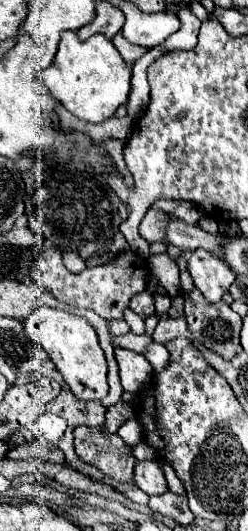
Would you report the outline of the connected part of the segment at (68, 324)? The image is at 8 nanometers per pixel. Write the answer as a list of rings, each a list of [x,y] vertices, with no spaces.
[[[48,306],[36,308],[30,318],[24,322],[24,330],[30,340],[42,346],[50,360],[54,362],[56,370],[62,374],[64,382],[72,390],[72,394],[80,400],[102,400],[108,394],[108,380],[106,380],[106,358],[98,344],[96,330],[90,322],[82,316],[54,310]]]

